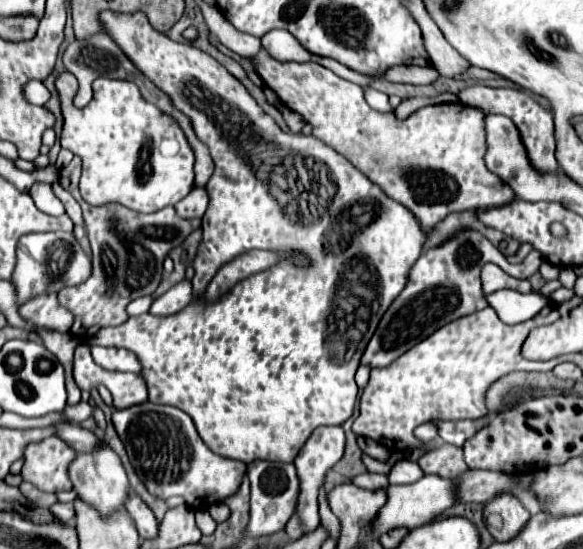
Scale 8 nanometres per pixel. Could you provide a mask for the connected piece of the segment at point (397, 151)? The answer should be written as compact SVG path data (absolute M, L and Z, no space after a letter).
M263 49L253 59L255 71L263 77L265 85L271 87L281 103L291 111L297 111L305 123L311 123L313 135L333 147L351 165L355 165L371 183L379 185L387 197L407 207L419 225L427 231L449 213L465 209L487 209L495 205L507 205L515 199L515 193L485 165L485 113L463 103L423 107L407 119L397 119L395 113L379 113L371 109L363 97L363 87L337 77L333 71L317 63L281 63L271 59Z

